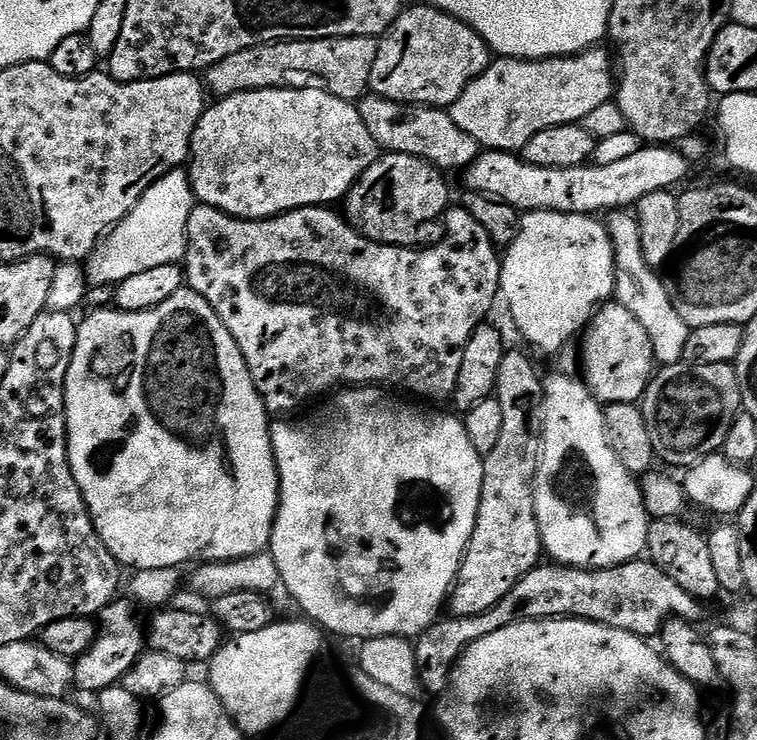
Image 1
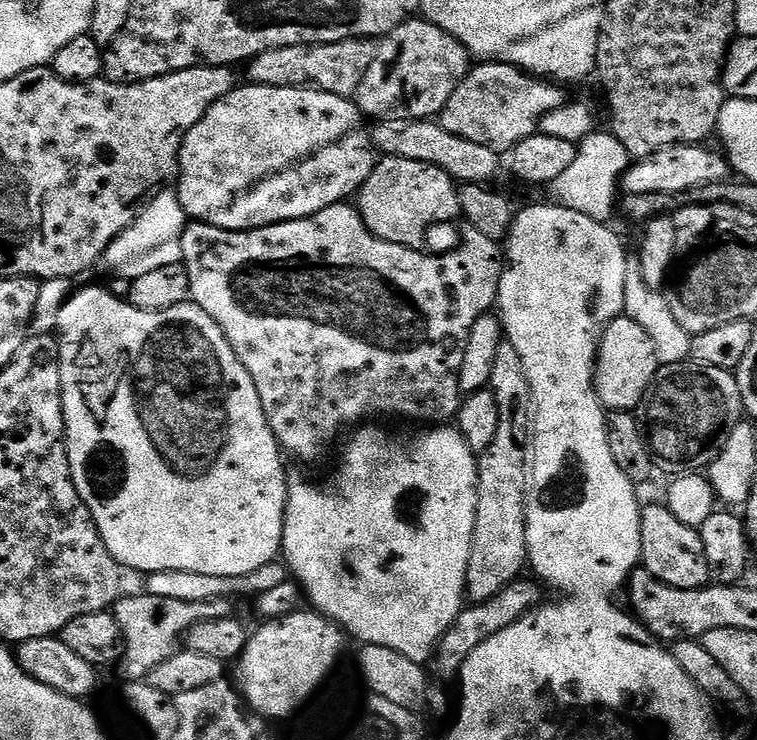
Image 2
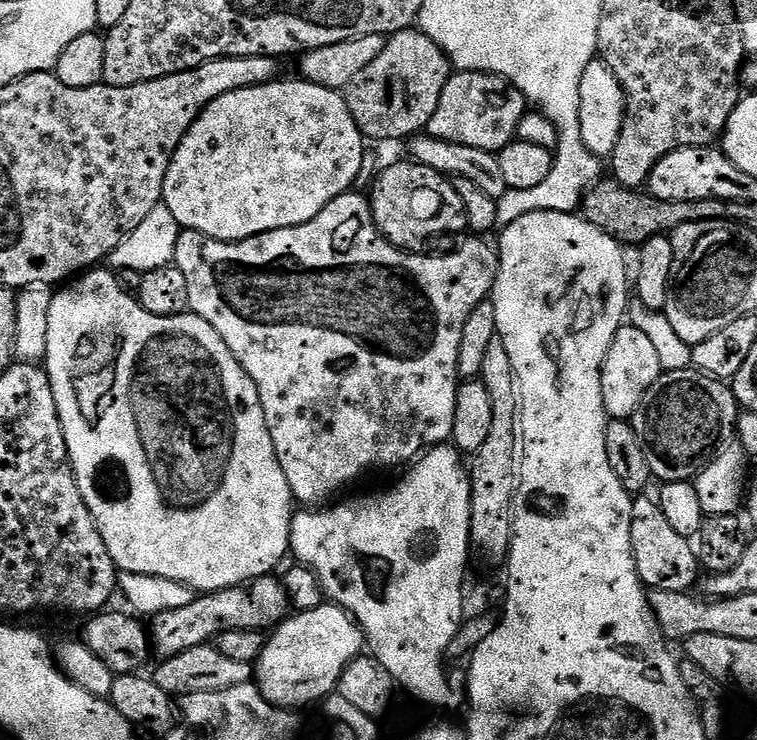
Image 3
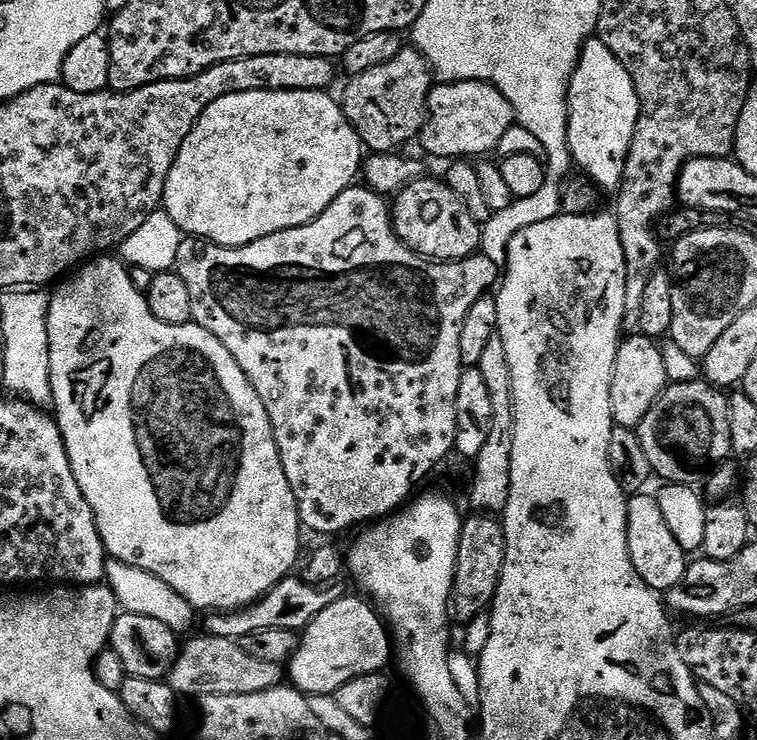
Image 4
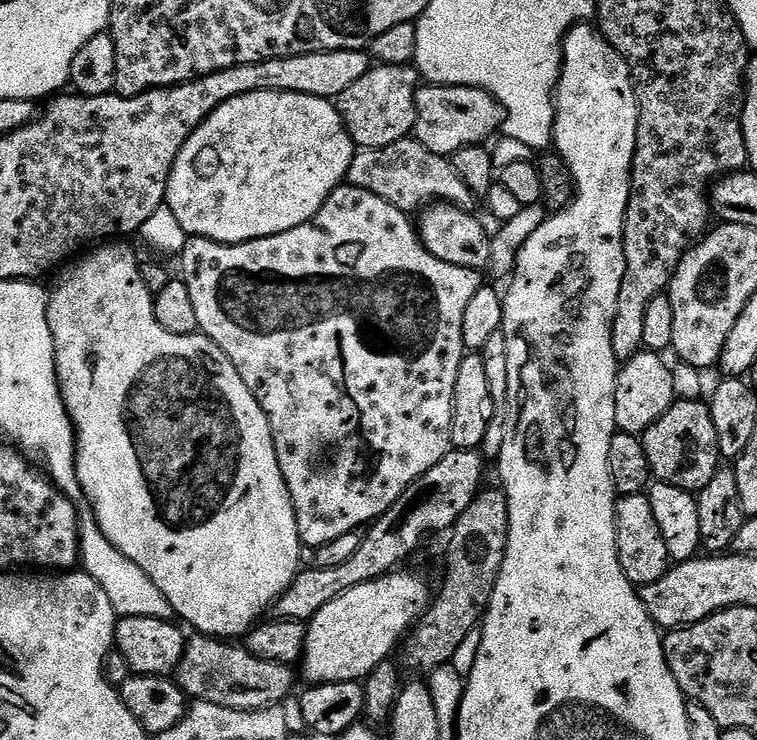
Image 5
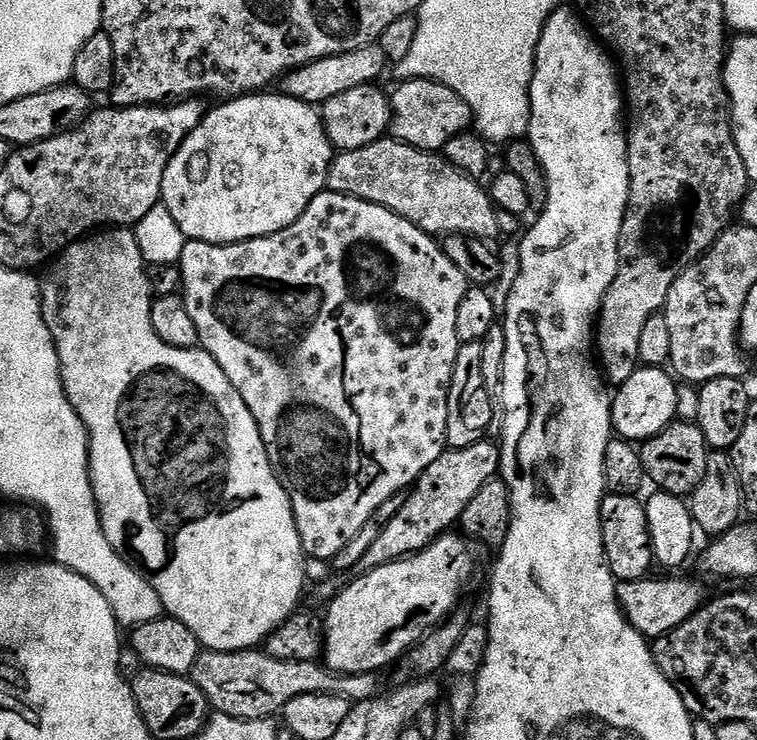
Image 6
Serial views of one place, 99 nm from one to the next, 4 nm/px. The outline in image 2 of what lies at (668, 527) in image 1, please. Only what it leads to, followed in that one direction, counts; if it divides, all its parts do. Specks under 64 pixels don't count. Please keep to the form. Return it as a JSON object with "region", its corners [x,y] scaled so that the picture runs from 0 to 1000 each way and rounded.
{"region":[[[852,680],[845,689],[845,720],[848,722],[848,743],[845,762],[855,773],[864,776],[880,792],[890,792],[901,797],[922,797],[937,793],[935,761],[933,743],[927,743],[927,727],[921,715],[906,711],[906,705],[896,705],[882,688],[881,680]]]}

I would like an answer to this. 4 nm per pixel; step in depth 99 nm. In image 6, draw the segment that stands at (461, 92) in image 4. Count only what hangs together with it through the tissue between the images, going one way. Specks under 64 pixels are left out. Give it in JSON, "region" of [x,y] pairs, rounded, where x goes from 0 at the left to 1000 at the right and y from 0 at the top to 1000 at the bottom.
{"region":[[[535,108],[522,115],[523,126],[517,126],[518,170],[515,184],[559,205],[580,207],[605,181],[625,172],[626,158],[621,143],[600,122],[577,108]]]}

